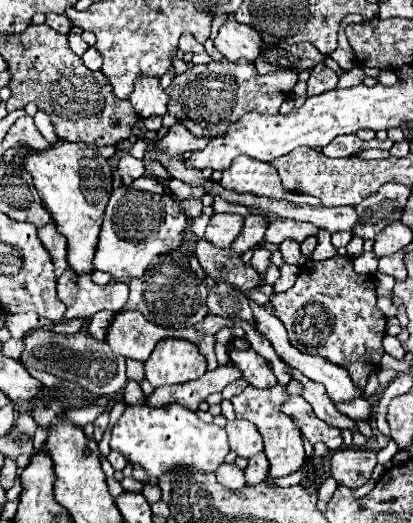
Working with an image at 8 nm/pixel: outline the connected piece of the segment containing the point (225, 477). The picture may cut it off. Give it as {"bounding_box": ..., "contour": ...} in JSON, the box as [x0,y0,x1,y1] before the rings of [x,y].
{"bounding_box":[214,464,246,490],"contour":[[[222,464],[214,474],[216,474],[216,480],[226,488],[236,490],[236,488],[244,488],[246,486],[244,472],[236,464]]]}

